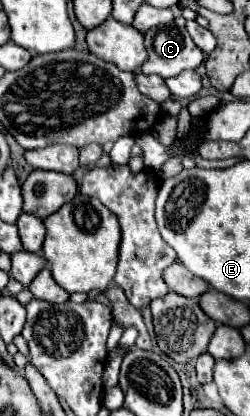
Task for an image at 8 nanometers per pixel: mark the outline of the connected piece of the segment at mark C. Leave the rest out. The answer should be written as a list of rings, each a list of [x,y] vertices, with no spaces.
[[[171,24],[155,26],[145,34],[149,58],[141,66],[143,74],[173,78],[183,70],[195,70],[203,62],[203,52],[195,46],[185,28]]]

